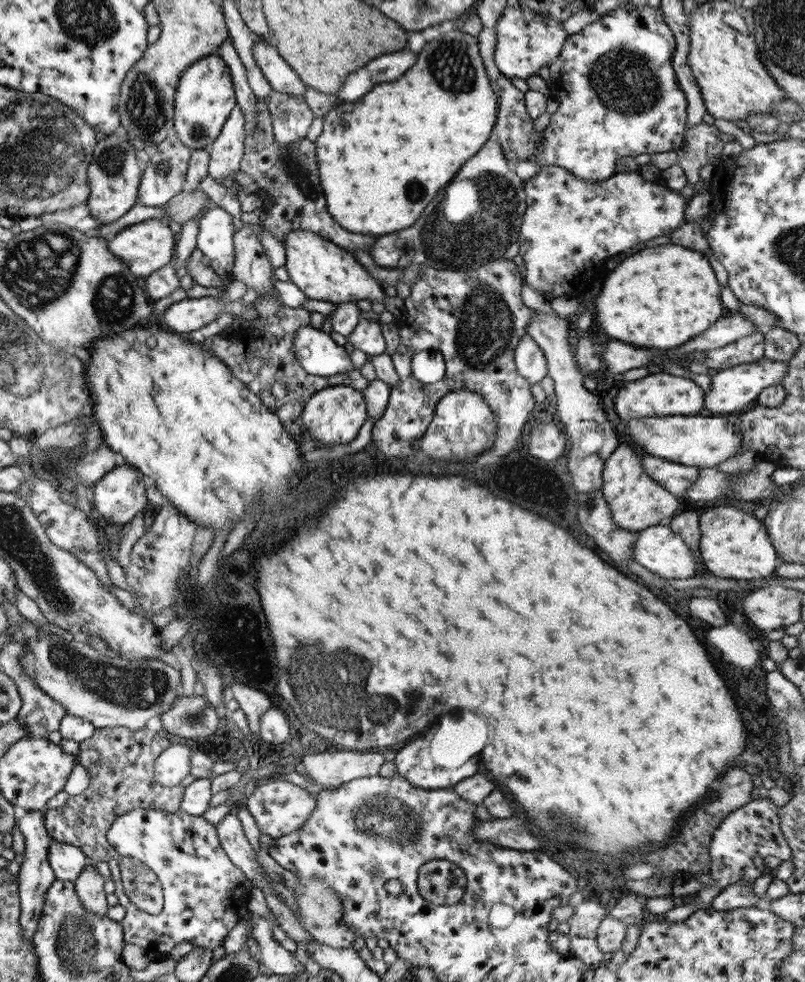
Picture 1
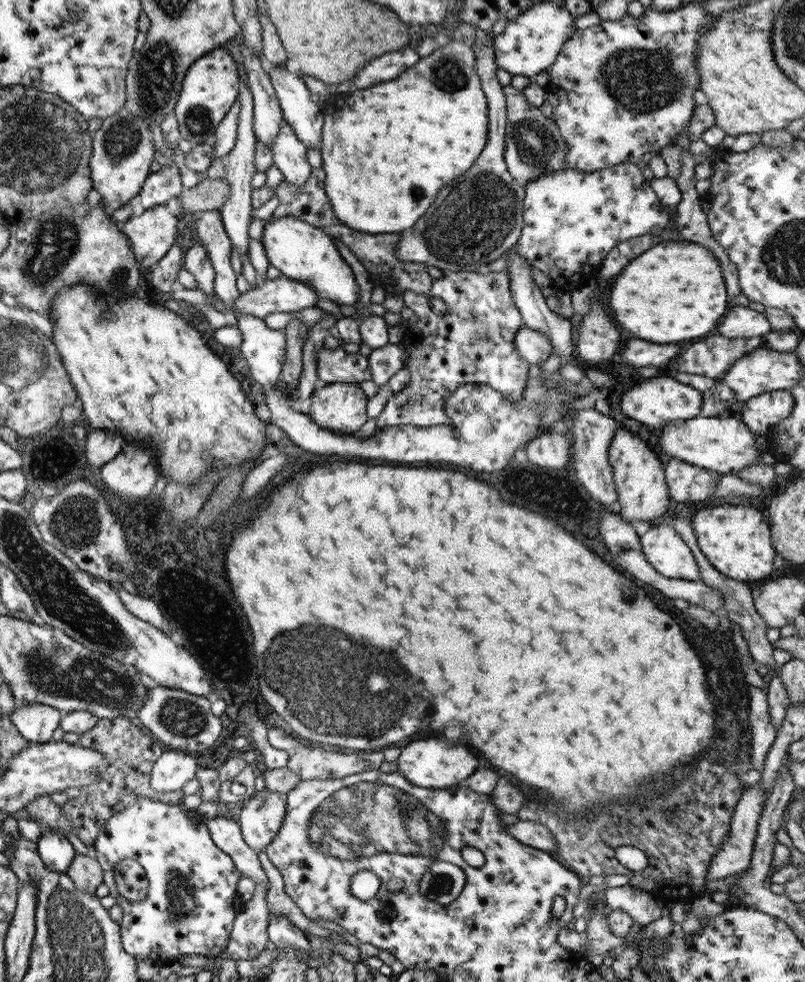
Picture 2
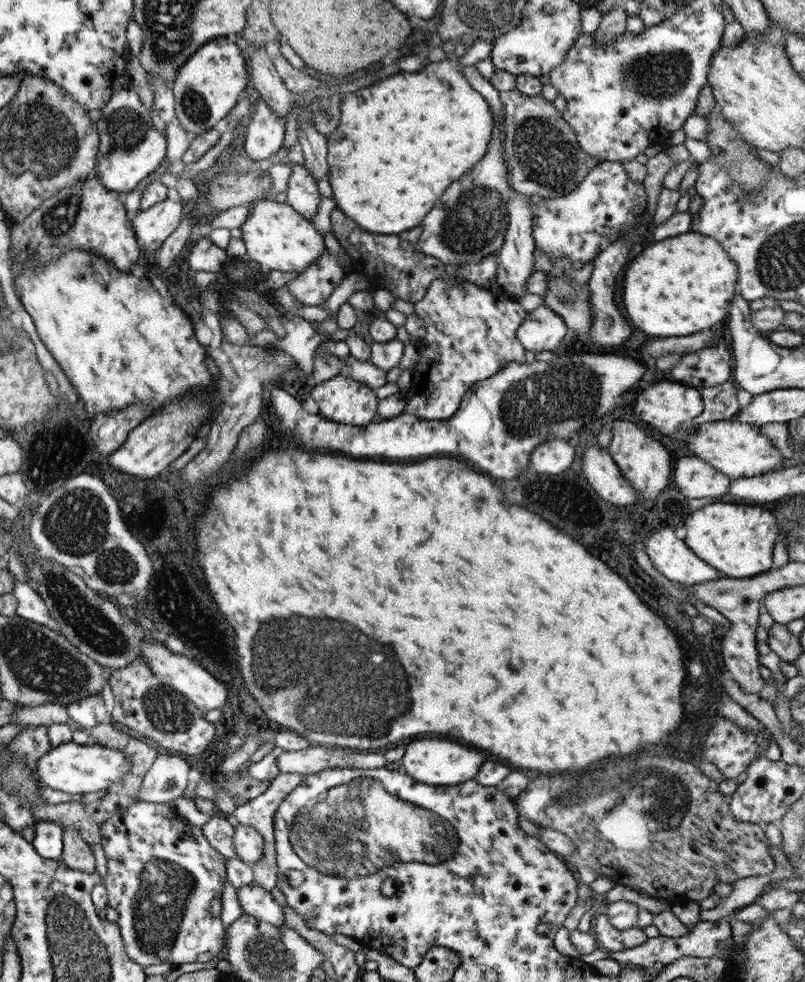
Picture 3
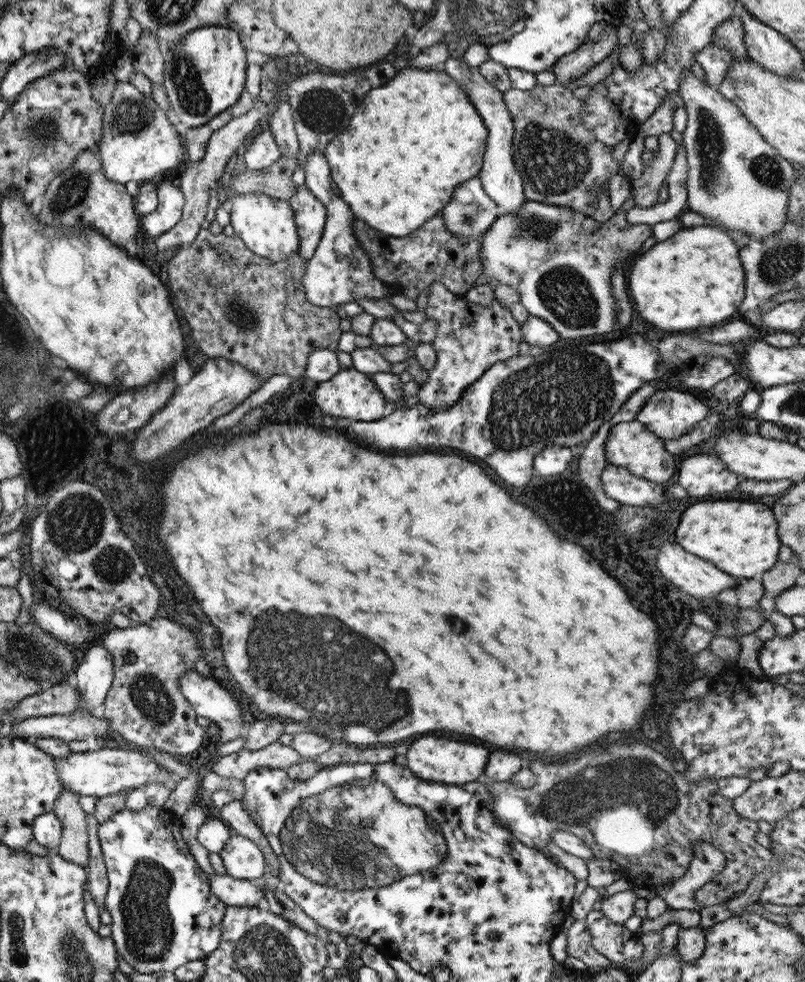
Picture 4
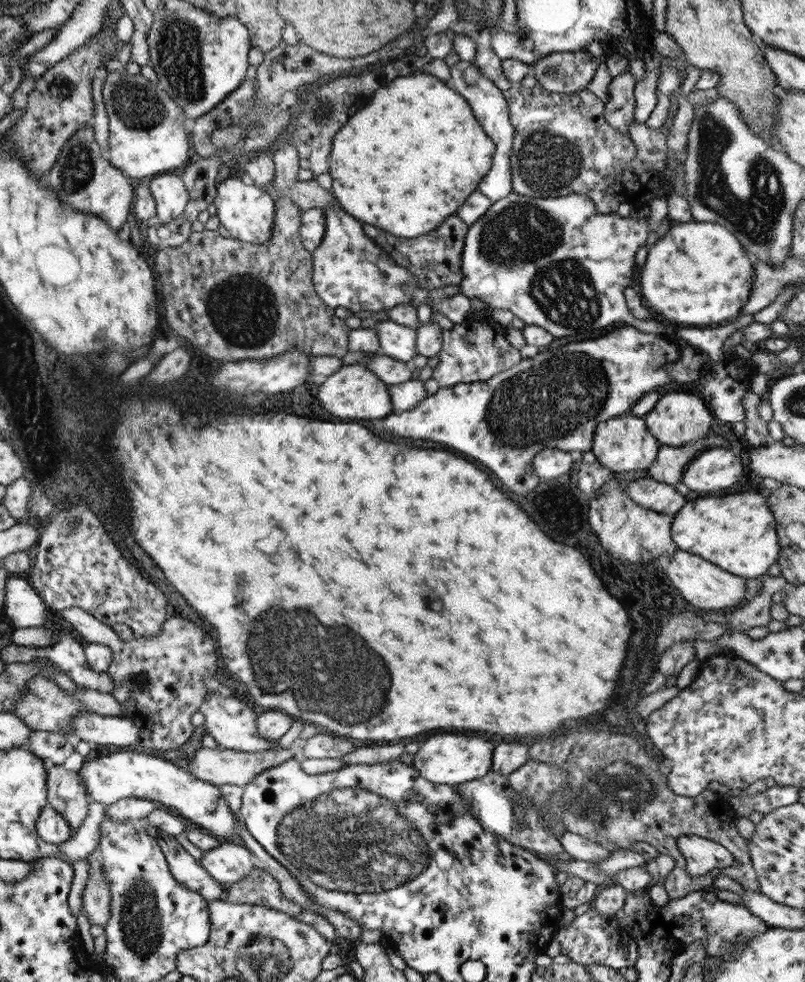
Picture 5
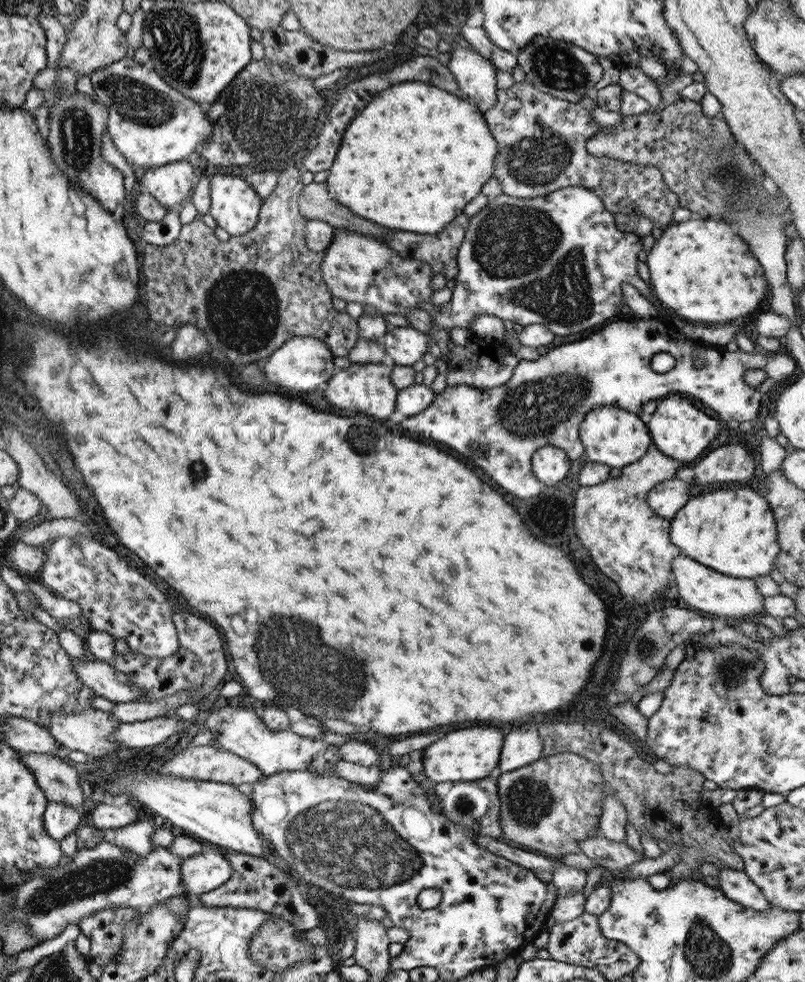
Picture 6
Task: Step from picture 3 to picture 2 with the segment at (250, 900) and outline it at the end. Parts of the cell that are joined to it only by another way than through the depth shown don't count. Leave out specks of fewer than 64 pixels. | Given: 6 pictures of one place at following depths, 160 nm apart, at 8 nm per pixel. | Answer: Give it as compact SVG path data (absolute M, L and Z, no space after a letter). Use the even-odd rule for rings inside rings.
M268 914L267 934L269 941L275 947L289 948L310 956L309 941L307 935L297 929L285 915Z

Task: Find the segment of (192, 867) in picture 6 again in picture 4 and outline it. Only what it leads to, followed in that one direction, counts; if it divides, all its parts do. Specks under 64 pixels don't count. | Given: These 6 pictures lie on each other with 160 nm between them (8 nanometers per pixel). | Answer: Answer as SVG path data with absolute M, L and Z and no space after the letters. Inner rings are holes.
M231 834L223 850L218 853L226 875L249 881L261 881L265 870L261 851L249 838Z

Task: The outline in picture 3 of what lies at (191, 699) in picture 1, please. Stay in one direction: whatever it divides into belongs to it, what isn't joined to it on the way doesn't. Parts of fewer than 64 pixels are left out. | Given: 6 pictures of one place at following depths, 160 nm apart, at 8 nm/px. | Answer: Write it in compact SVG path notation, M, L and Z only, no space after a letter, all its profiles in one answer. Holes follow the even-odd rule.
M141 655L127 666L108 671L108 684L113 693L111 723L122 723L131 732L144 736L148 743L172 754L183 752L191 756L200 755L211 742L215 732L213 723L205 721L204 713L180 692L161 684Z

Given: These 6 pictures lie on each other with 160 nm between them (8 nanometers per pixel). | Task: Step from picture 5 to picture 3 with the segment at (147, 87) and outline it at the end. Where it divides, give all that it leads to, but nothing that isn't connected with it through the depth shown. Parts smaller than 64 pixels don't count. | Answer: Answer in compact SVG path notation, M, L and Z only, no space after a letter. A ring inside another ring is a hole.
M129 84L124 89L115 90L113 98L109 98L107 106L101 110L101 116L95 122L98 134L95 171L107 190L127 193L162 164L166 139L151 122L150 114Z

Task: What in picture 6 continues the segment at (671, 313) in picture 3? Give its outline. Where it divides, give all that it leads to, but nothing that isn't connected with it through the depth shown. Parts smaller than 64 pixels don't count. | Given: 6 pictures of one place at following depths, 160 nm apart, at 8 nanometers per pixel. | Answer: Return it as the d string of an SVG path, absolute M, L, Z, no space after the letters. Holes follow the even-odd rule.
M687 220L671 224L651 246L651 252L646 254L645 260L653 294L663 306L671 308L685 320L723 323L753 312L761 300L767 297L768 287L759 262L751 256L747 244L737 234L733 234L727 224L717 220Z

